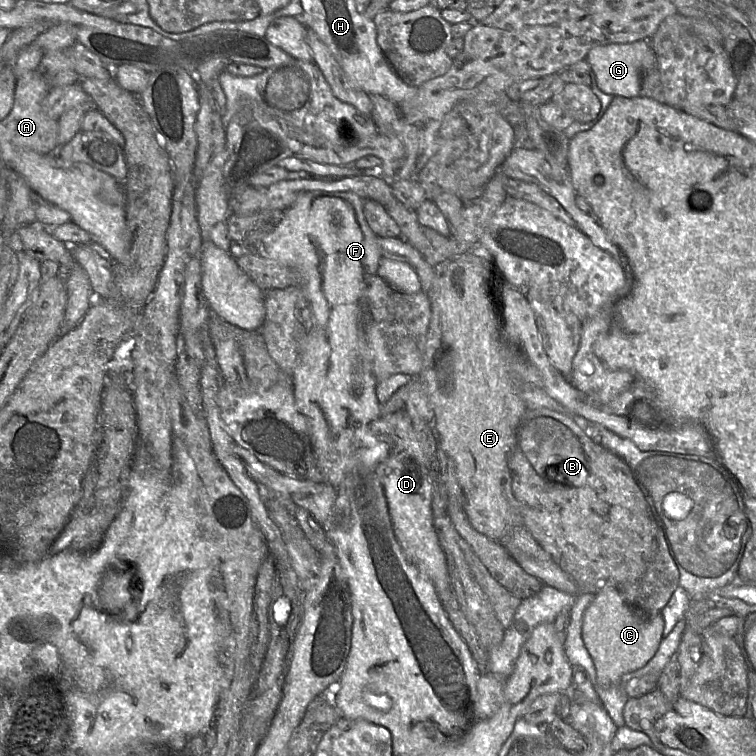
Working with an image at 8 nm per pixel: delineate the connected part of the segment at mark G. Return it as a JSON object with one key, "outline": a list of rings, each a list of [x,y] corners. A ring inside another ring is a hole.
{"outline":[[[648,40],[596,46],[588,52],[586,60],[595,74],[599,90],[613,97],[624,98],[640,96],[642,74],[658,66],[656,55]]]}

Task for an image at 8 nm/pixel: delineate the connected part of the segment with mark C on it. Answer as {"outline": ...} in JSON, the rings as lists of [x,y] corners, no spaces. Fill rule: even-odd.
{"outline":[[[606,588],[595,595],[583,614],[582,639],[596,668],[597,684],[601,687],[618,685],[622,678],[647,664],[662,640],[664,620],[661,614],[647,615],[628,604],[619,588]]]}

